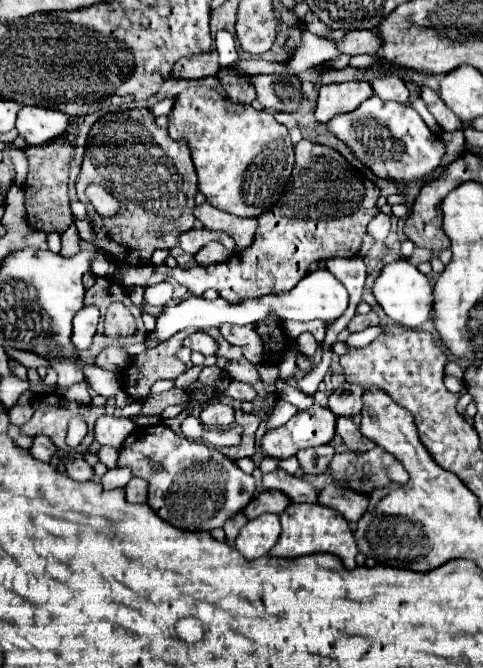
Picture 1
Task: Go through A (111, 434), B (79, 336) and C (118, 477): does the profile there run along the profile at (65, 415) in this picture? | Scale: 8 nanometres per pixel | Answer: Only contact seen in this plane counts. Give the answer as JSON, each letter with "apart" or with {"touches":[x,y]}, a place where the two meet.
{"A":{"touches":[94,424]},"B":"apart","C":"apart"}

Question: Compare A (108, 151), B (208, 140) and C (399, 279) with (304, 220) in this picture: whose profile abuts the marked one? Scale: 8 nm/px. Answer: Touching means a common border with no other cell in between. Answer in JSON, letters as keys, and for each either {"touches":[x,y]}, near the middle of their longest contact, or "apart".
{"A":{"touches":[133,264]},"B":{"touches":[286,186]},"C":"apart"}

